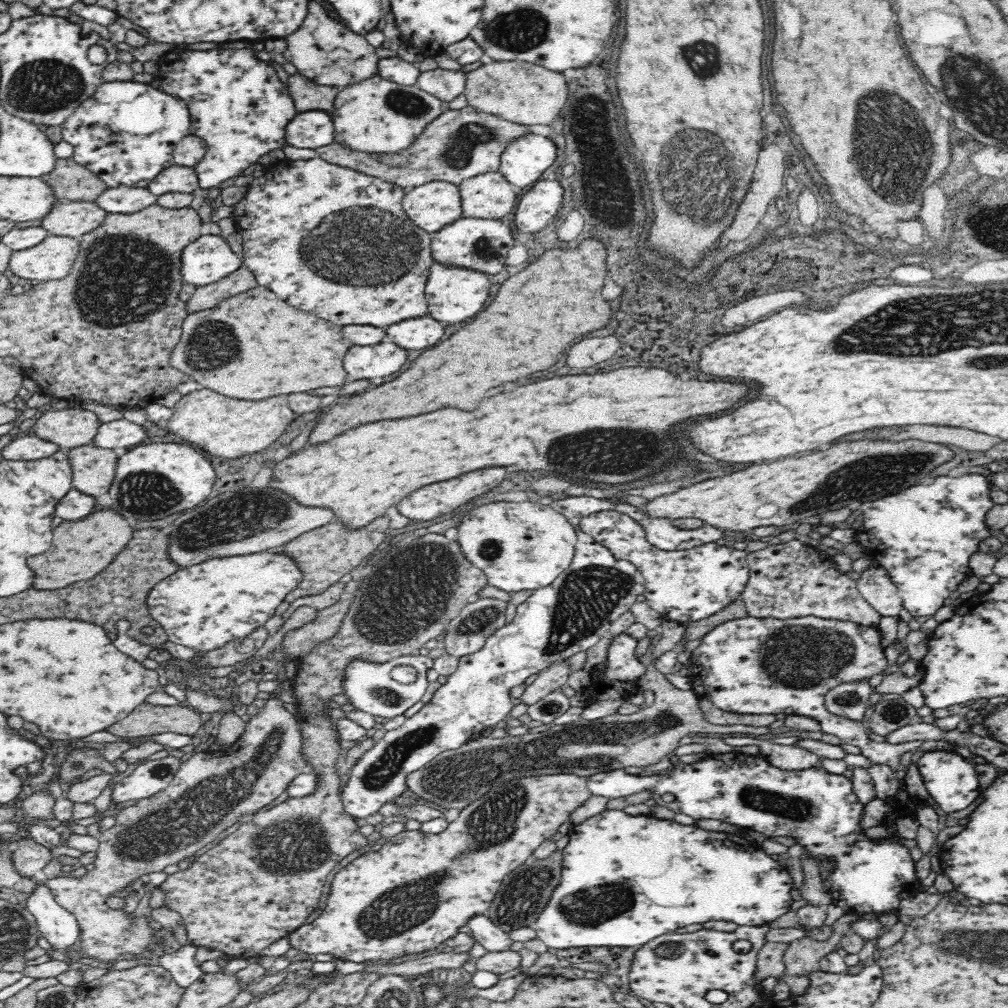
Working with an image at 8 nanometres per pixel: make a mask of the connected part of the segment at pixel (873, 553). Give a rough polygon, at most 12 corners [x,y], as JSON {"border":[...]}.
{"border":[[988,477],[858,506],[856,543],[932,617],[991,536]]}

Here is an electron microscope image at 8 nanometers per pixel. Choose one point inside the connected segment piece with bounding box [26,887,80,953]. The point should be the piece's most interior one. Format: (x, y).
(54, 923)

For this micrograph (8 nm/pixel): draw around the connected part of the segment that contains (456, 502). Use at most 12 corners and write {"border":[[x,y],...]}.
{"border":[[504,468],[464,474],[398,504],[410,522],[440,518],[496,488]]}

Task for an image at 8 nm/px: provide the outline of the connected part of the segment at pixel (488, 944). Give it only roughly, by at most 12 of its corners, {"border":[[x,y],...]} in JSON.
{"border":[[483,914],[467,922],[487,951],[510,950],[513,944],[496,923]]}

